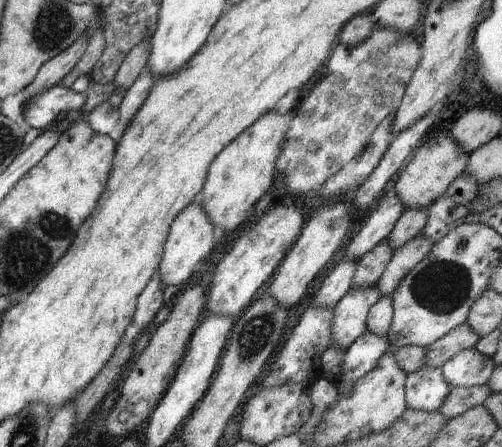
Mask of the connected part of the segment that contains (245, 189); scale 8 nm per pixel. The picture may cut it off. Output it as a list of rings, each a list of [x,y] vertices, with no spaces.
[[[278,112],[264,114],[252,124],[252,128],[244,130],[232,144],[228,144],[210,164],[201,204],[214,227],[222,228],[224,233],[231,233],[251,216],[254,204],[266,194],[273,182],[276,161],[293,118],[292,112],[286,116]]]

